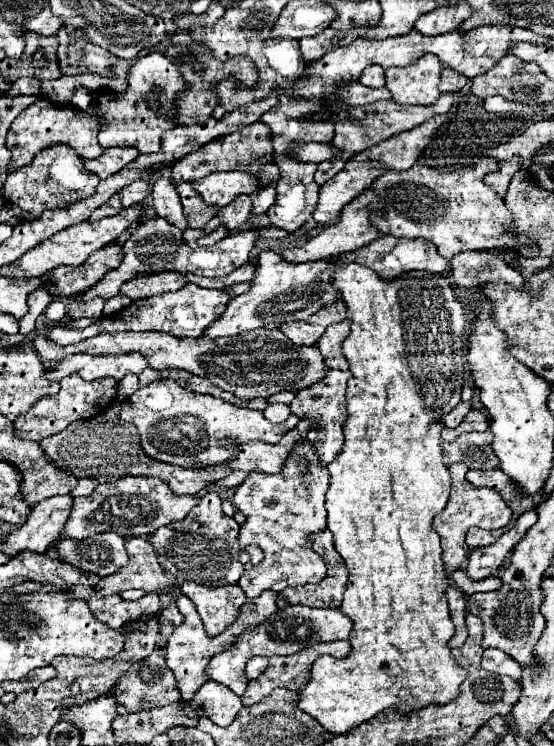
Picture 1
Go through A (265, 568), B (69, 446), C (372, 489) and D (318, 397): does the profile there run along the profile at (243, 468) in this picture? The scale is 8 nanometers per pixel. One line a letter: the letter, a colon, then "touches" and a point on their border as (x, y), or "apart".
A: touches (275, 473)
B: touches (227, 475)
C: apart
D: touches (312, 428)

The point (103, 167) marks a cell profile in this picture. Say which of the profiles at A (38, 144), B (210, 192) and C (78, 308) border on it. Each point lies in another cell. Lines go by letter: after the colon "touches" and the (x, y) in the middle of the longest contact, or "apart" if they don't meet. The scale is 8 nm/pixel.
A: touches (95, 157)
B: apart
C: apart

